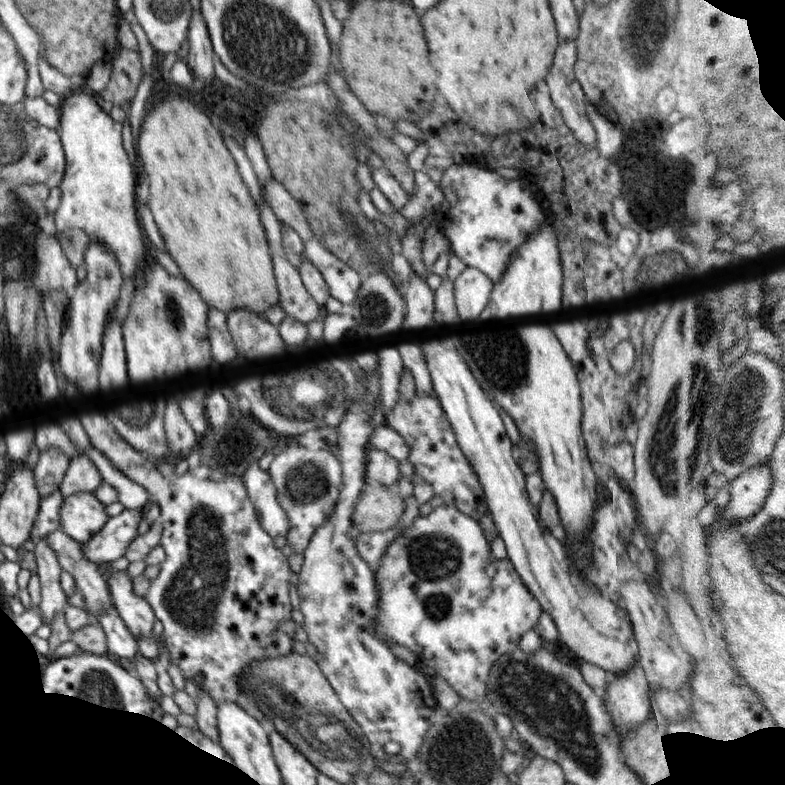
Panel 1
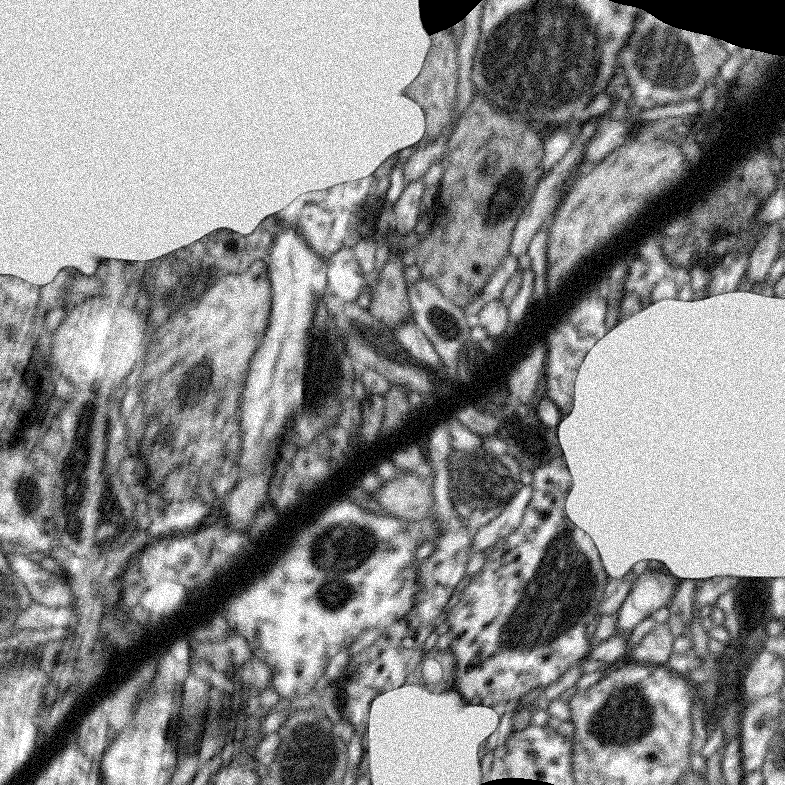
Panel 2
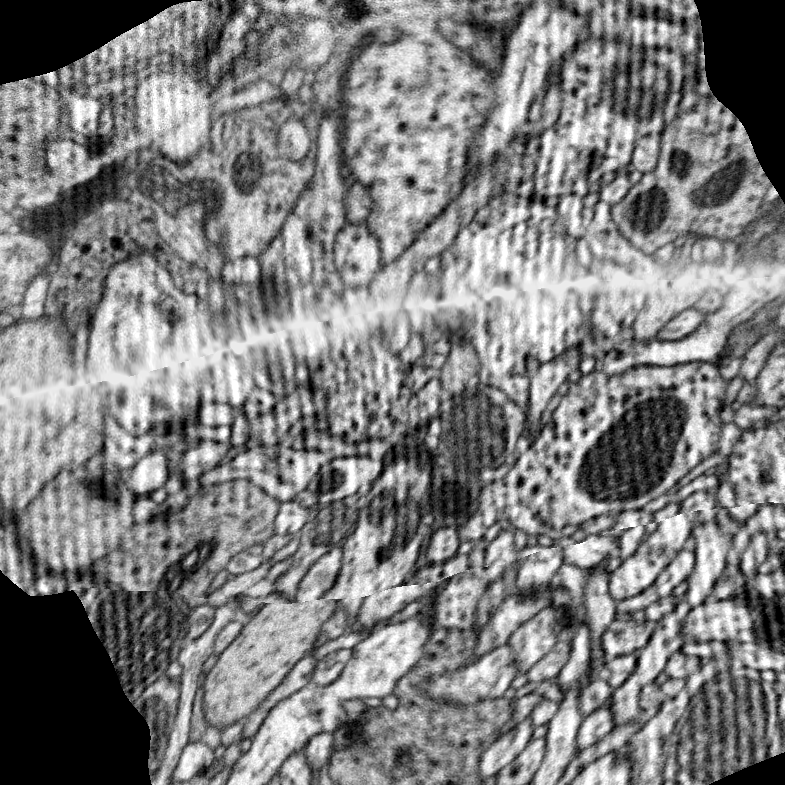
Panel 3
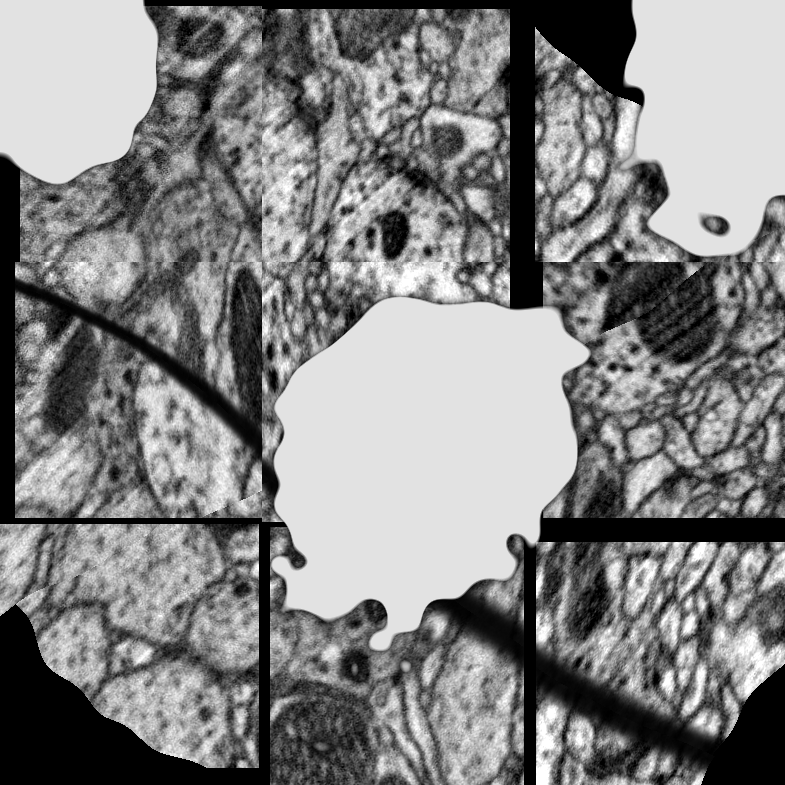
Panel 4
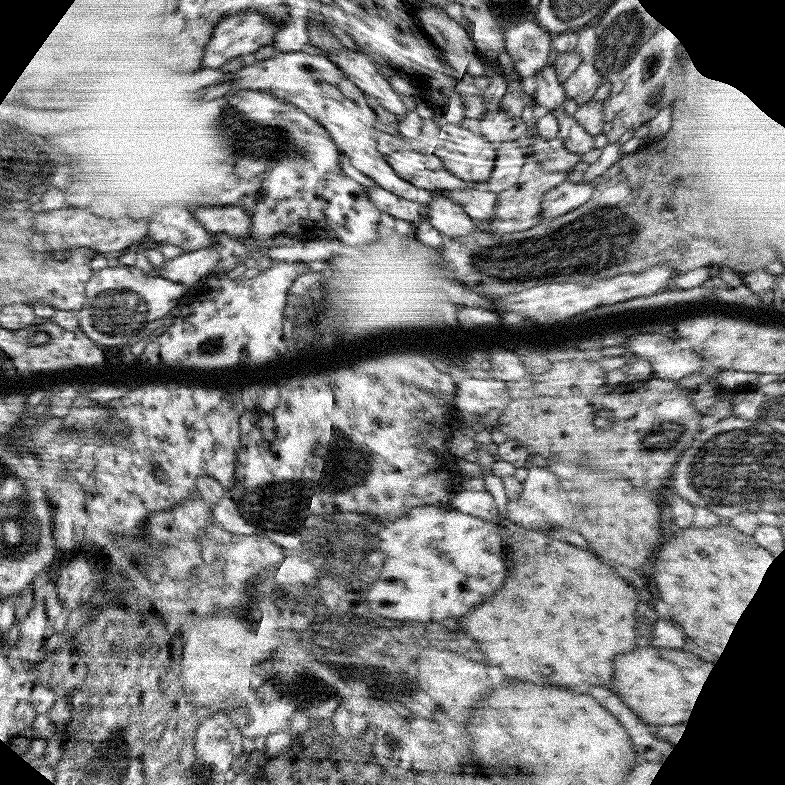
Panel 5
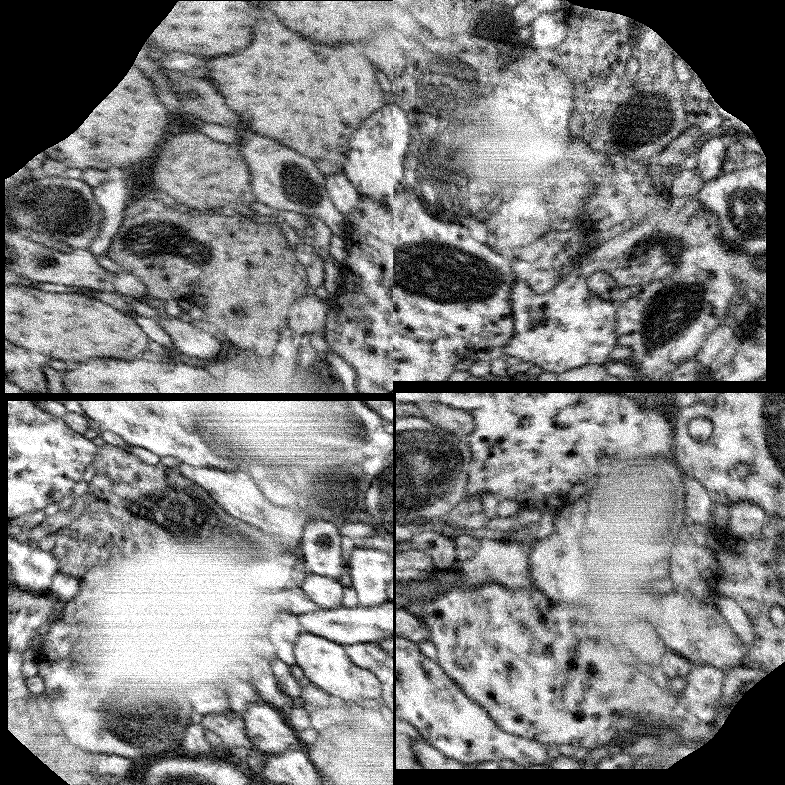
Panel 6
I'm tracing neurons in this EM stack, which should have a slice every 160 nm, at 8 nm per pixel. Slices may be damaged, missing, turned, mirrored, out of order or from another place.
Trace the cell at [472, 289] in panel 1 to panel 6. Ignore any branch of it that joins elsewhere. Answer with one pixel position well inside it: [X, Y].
[343, 193]

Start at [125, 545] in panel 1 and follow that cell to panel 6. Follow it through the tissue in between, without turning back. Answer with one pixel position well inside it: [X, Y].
[326, 592]

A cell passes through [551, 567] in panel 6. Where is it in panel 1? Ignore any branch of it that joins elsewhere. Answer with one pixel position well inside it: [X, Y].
[299, 774]

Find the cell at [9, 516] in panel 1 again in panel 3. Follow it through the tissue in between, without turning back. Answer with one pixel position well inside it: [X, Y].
[713, 622]

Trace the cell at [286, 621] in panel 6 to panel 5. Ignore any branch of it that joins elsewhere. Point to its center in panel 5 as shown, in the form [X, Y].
[509, 163]

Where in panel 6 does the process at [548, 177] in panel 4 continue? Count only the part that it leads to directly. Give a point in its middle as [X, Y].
[695, 631]

